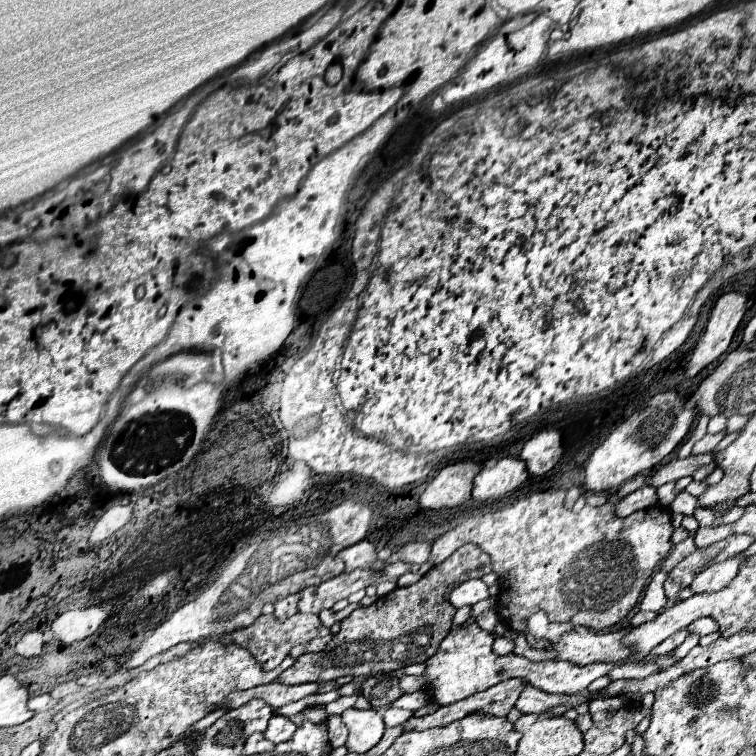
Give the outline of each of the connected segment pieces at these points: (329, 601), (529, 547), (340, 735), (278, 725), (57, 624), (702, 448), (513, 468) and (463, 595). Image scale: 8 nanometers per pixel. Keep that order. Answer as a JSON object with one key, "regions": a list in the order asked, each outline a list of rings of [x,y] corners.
{"regions":[[[[355,570],[351,574],[339,574],[319,586],[305,588],[301,592],[301,600],[297,606],[299,614],[319,614],[321,610],[331,610],[333,604],[341,598],[347,598],[349,594],[367,588],[369,584],[375,584],[379,580],[379,572],[373,570]]],[[[565,490],[537,492],[503,510],[475,514],[437,538],[429,560],[441,564],[465,542],[475,542],[483,552],[487,552],[493,562],[493,572],[499,574],[497,612],[511,630],[525,632],[529,616],[539,610],[547,612],[549,622],[571,622],[593,630],[611,628],[639,602],[649,578],[671,552],[671,512],[667,508],[645,508],[627,518],[617,518],[609,502],[597,508],[585,506],[581,512],[573,512],[571,508],[565,508],[563,498]]],[[[329,716],[329,740],[331,740],[331,746],[337,748],[337,746],[345,746],[347,742],[347,730],[345,730],[345,724],[341,722],[339,716]]],[[[275,714],[275,716],[269,720],[269,726],[267,726],[267,730],[265,730],[265,738],[271,740],[273,744],[281,744],[281,742],[293,738],[295,730],[297,730],[297,726],[295,726],[289,718]]],[[[101,606],[69,610],[69,612],[63,612],[51,624],[51,632],[55,634],[57,640],[71,644],[71,642],[91,636],[107,620],[107,616],[109,616],[109,612],[105,612]]],[[[719,432],[719,434],[707,434],[705,438],[701,438],[695,446],[693,446],[693,450],[691,450],[691,456],[697,456],[697,454],[707,454],[707,452],[711,452],[719,442],[721,442],[721,438],[725,436],[725,432]]],[[[501,458],[495,466],[483,468],[475,476],[473,498],[475,500],[489,500],[499,498],[507,492],[517,490],[527,480],[525,462],[519,458]]],[[[467,580],[463,584],[459,584],[451,596],[449,596],[449,602],[455,606],[455,608],[461,608],[461,606],[473,606],[481,600],[489,600],[491,594],[489,594],[489,586],[483,582],[483,580]]]]}

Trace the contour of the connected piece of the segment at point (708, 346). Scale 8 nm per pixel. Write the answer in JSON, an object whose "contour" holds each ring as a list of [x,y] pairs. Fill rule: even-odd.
{"contour":[[[725,292],[707,322],[707,328],[693,350],[693,356],[689,360],[689,372],[697,374],[703,370],[707,364],[717,360],[731,344],[735,330],[739,328],[743,314],[745,314],[745,304],[747,304],[747,294],[745,292]]]}

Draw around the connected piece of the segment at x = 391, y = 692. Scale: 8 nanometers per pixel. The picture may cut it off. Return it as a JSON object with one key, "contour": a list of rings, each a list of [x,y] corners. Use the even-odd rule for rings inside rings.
{"contour":[[[385,674],[385,676],[373,676],[365,680],[361,694],[369,700],[373,708],[385,708],[391,706],[397,698],[401,698],[403,690],[395,674]]]}

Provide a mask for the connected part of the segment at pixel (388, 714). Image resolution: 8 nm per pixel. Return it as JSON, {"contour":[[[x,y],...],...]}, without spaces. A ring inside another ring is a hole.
{"contour":[[[389,707],[385,712],[384,723],[387,728],[392,728],[404,724],[412,716],[413,712],[409,710]]]}

